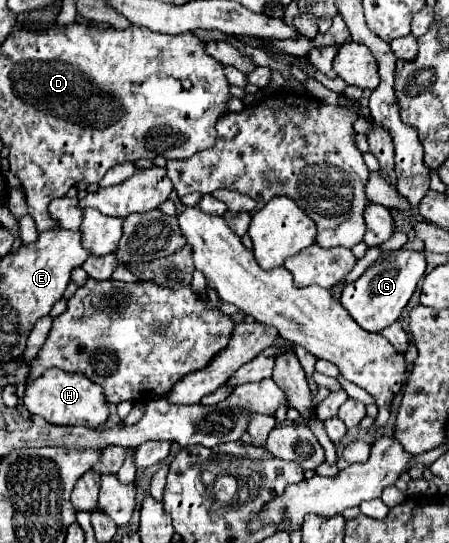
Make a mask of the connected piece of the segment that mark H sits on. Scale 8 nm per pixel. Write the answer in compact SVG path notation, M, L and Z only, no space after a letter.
M51 368L51 370L43 372L39 378L35 378L31 384L27 384L23 402L31 414L41 416L49 424L55 424L55 426L97 428L109 416L107 400L103 396L103 388L99 384L91 382L83 374L67 374L67 372L61 372L59 368Z

